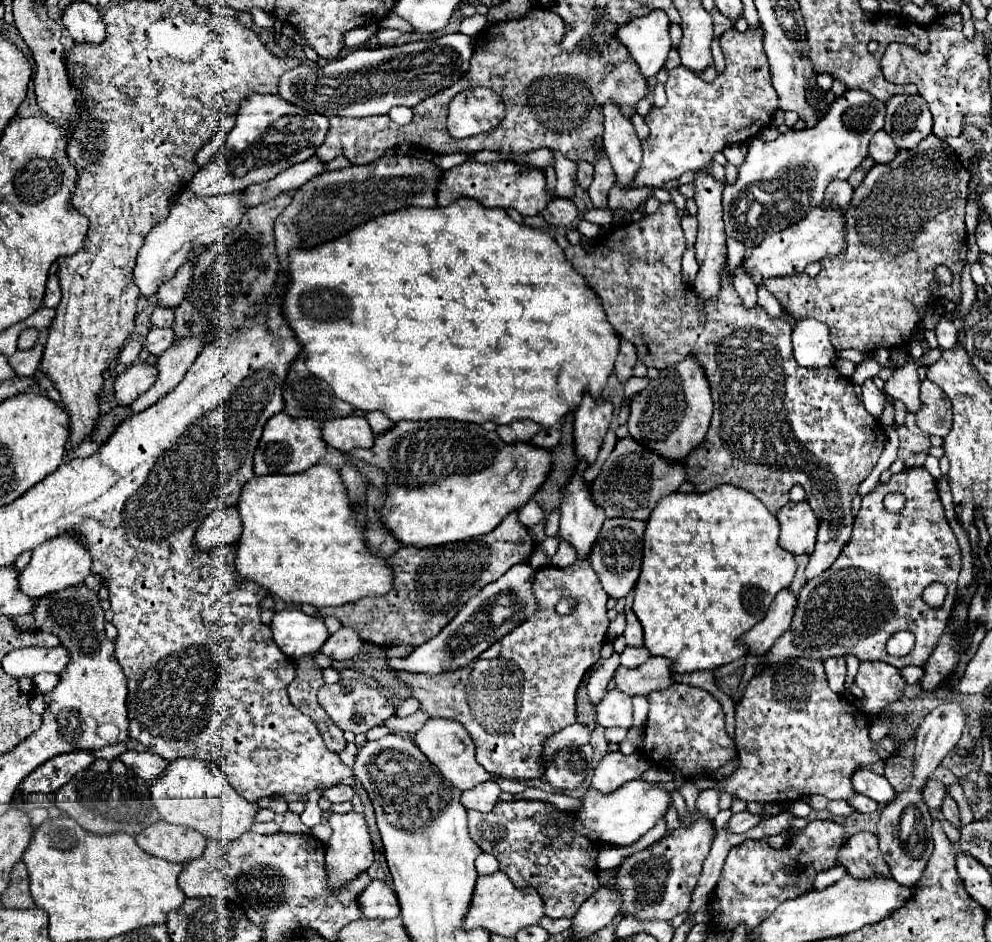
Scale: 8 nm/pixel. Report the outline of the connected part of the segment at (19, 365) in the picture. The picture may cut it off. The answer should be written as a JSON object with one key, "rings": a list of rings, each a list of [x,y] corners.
{"rings":[[[35,344],[29,350],[17,350],[11,358],[9,358],[9,366],[19,374],[19,376],[33,376],[39,368],[39,364],[43,358],[43,344]]]}

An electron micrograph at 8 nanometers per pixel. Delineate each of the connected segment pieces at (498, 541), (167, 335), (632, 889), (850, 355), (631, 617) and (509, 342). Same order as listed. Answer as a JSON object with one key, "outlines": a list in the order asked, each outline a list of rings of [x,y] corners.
{"outlines":[[[[511,512],[493,532],[479,538],[437,546],[437,548],[399,548],[387,558],[395,574],[393,588],[377,598],[361,598],[343,606],[321,608],[321,616],[335,616],[343,626],[353,628],[361,640],[391,648],[417,648],[437,636],[445,624],[457,614],[457,608],[477,594],[477,588],[503,576],[513,564],[529,562],[535,552],[531,532],[521,524],[519,512]]],[[[151,328],[145,338],[145,350],[153,356],[161,356],[173,344],[171,328]]],[[[687,782],[685,786],[679,786],[679,794],[683,796],[687,810],[685,818],[679,818],[679,828],[671,830],[649,848],[627,856],[619,868],[597,872],[599,880],[615,886],[615,892],[621,896],[621,918],[631,916],[635,920],[673,920],[689,906],[689,896],[697,884],[697,876],[701,874],[701,864],[715,840],[715,824],[697,808],[701,790],[695,784]]],[[[848,349],[839,351],[838,358],[850,360],[854,364],[858,364],[863,360],[874,360],[876,358],[876,355],[875,353],[863,354],[863,352],[859,352],[859,350]]],[[[635,587],[625,597],[625,620],[627,620],[627,628],[625,628],[623,636],[625,636],[625,640],[627,640],[627,644],[629,644],[629,646],[643,646],[643,632],[641,632],[641,622],[637,620],[637,616],[635,616],[635,612],[632,610],[634,598],[633,590],[635,590]]],[[[459,198],[445,208],[401,208],[397,212],[377,216],[347,232],[345,236],[321,246],[293,248],[289,252],[289,276],[281,296],[281,314],[291,326],[301,350],[305,352],[305,364],[313,376],[325,380],[339,400],[361,412],[381,410],[393,422],[449,418],[475,424],[483,424],[487,420],[495,424],[509,424],[513,420],[529,418],[539,422],[543,428],[549,428],[569,410],[579,406],[585,390],[589,390],[595,398],[601,394],[613,370],[621,342],[613,326],[607,322],[595,292],[587,286],[585,278],[573,270],[549,232],[531,228],[527,224],[515,224],[505,210],[485,208],[473,198]]]]}

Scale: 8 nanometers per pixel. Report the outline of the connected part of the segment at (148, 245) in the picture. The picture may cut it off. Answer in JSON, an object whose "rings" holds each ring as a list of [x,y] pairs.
{"rings":[[[189,190],[181,192],[181,196],[173,202],[171,214],[149,232],[137,256],[135,280],[141,290],[141,296],[151,298],[157,292],[159,284],[169,280],[177,272],[177,268],[187,262],[187,256],[193,246],[209,246],[213,244],[213,240],[221,240],[221,236],[229,234],[239,224],[239,220],[247,212],[243,204],[243,192],[245,190],[209,198],[197,198]]]}

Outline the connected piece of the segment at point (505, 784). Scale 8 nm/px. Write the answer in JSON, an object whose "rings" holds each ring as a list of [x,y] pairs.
{"rings":[[[431,718],[425,722],[425,726],[413,736],[415,746],[427,756],[427,760],[441,772],[441,776],[445,776],[445,780],[449,780],[455,788],[459,790],[469,790],[485,780],[497,782],[502,791],[511,794],[519,794],[527,788],[523,782],[507,778],[499,778],[489,774],[487,770],[483,770],[477,760],[475,760],[475,746],[469,738],[469,734],[465,732],[465,728],[461,724],[457,724],[455,720],[445,720],[445,718]]]}

